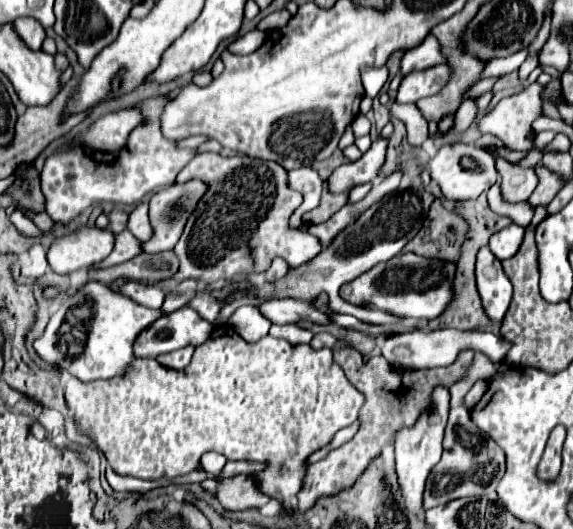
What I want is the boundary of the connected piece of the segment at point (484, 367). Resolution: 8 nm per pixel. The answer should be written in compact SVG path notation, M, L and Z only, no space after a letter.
M474 354L472 362L474 364L468 368L468 374L450 386L452 398L450 398L450 418L448 418L444 442L442 442L444 452L442 452L440 462L432 468L432 474L428 476L428 482L424 488L424 510L438 504L446 504L460 496L482 496L482 494L494 492L498 482L504 476L504 452L480 428L472 424L470 408L462 404L464 394L472 386L472 378L490 377L496 374L500 364L488 360L484 354Z

